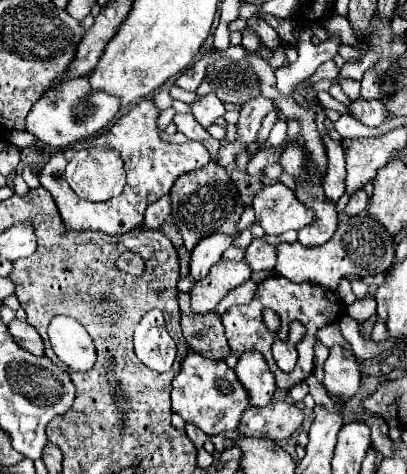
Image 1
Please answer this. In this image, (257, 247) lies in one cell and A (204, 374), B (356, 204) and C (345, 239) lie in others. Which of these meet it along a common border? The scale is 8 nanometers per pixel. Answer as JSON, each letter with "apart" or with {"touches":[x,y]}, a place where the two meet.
{"A":"apart","B":"apart","C":{"touches":[276,257]}}

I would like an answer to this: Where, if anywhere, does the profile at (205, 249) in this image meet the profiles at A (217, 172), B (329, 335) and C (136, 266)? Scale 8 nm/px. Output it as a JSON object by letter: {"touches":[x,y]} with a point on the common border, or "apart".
{"A":{"touches":[209,236]},"B":"apart","C":"apart"}

